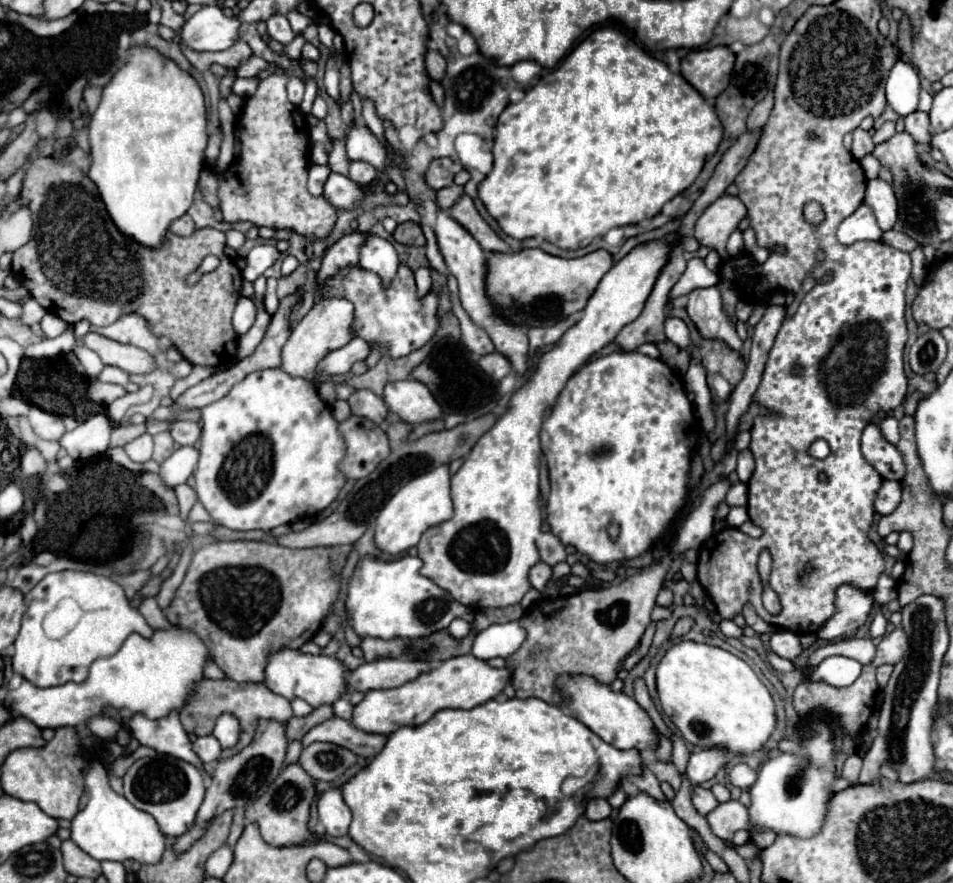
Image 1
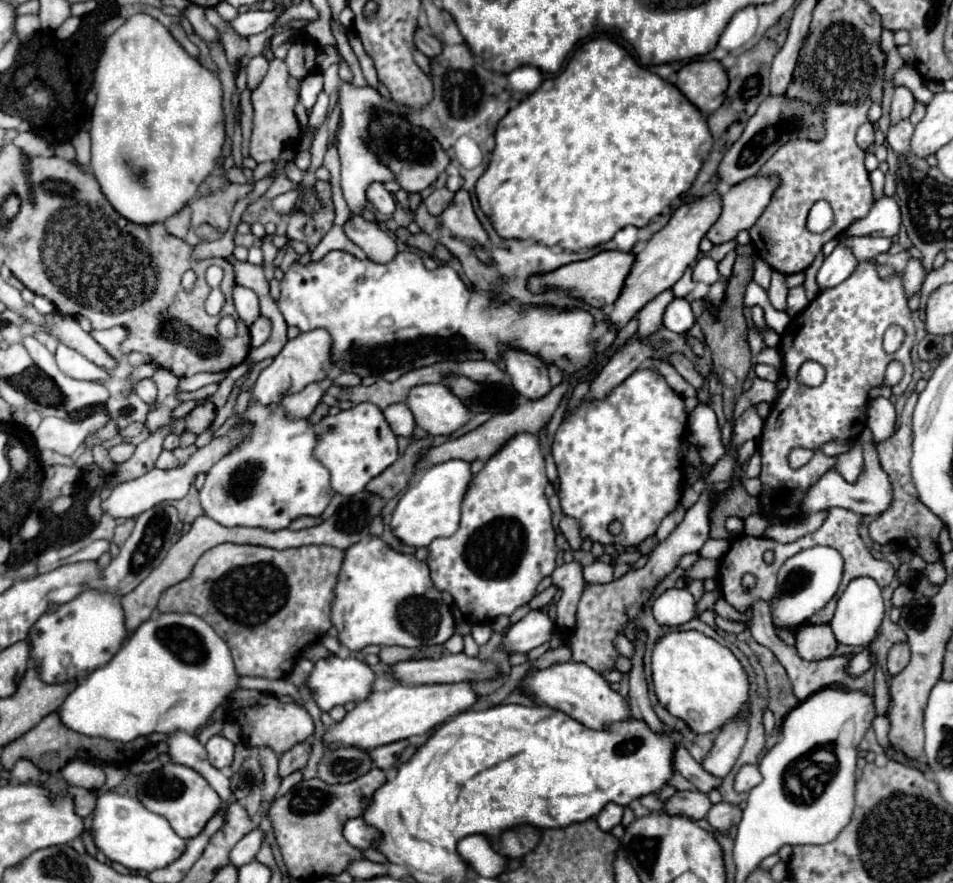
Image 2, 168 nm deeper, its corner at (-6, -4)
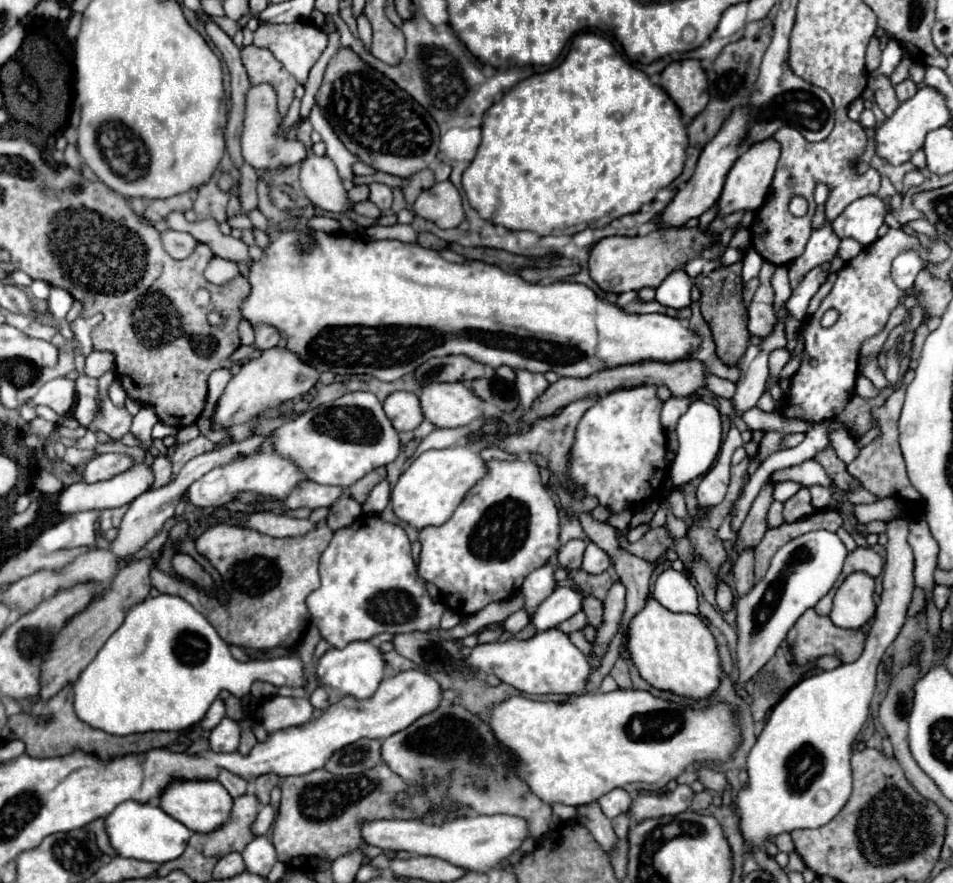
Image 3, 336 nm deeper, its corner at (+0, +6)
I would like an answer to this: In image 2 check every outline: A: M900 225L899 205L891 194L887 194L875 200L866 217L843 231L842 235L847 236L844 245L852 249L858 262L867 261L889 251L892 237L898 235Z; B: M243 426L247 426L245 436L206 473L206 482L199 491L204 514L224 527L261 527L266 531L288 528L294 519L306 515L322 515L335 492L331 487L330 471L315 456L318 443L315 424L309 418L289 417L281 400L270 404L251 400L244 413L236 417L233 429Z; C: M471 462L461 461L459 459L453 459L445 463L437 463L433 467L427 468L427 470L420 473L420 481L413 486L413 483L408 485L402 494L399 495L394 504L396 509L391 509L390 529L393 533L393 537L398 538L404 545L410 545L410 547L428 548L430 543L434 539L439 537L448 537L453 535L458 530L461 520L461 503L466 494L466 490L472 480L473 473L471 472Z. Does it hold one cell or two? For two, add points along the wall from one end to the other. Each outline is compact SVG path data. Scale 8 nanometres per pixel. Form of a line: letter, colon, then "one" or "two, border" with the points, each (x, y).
A: two, border (847, 238), (854, 235), (891, 238)
B: one
C: one

